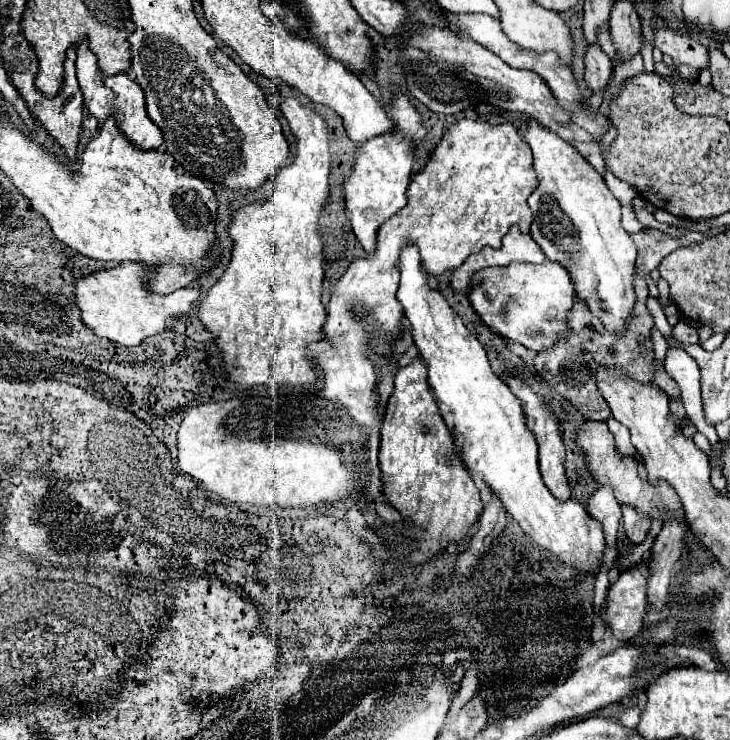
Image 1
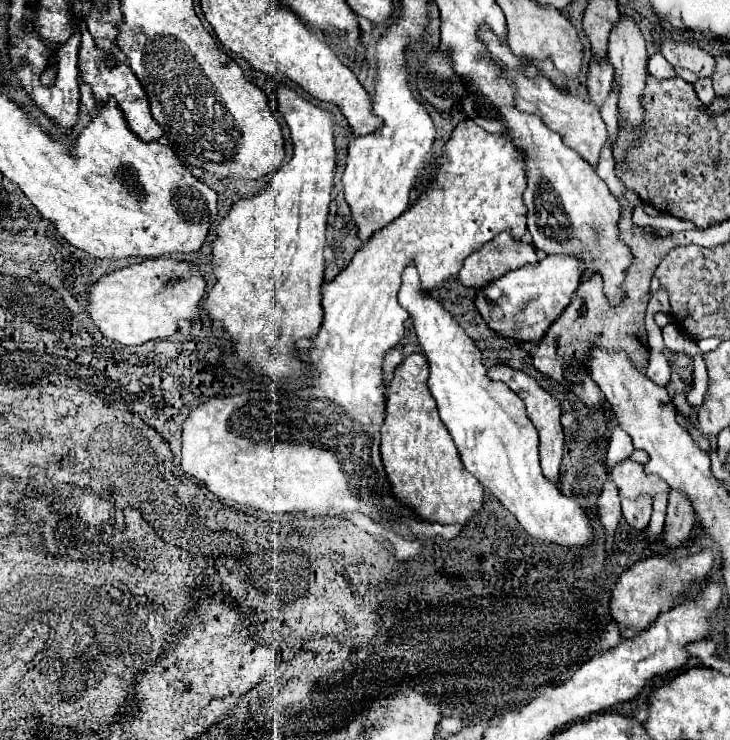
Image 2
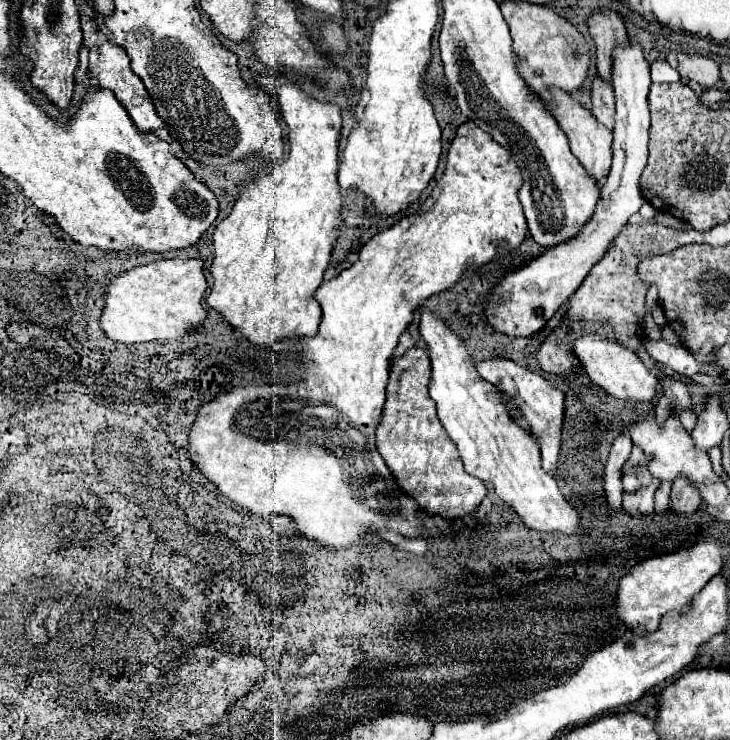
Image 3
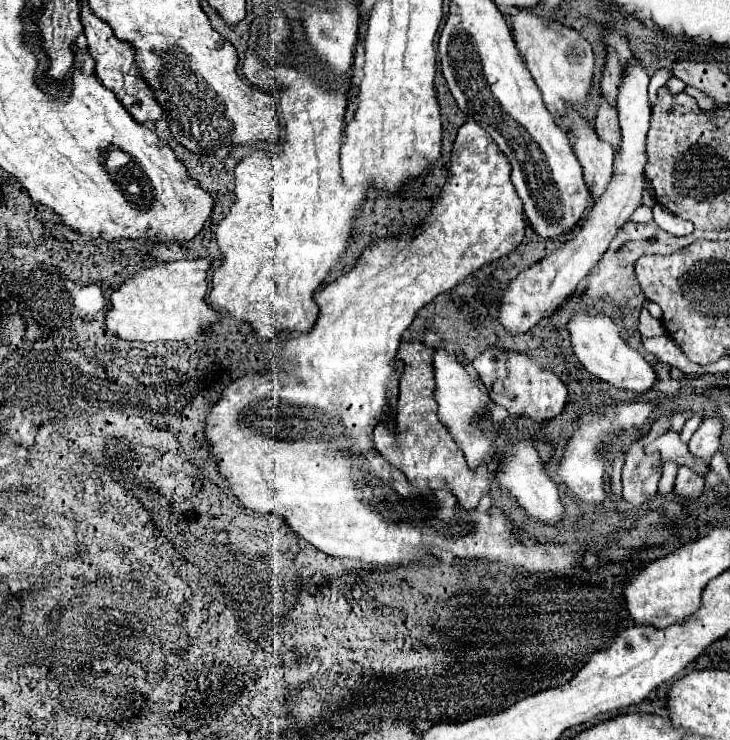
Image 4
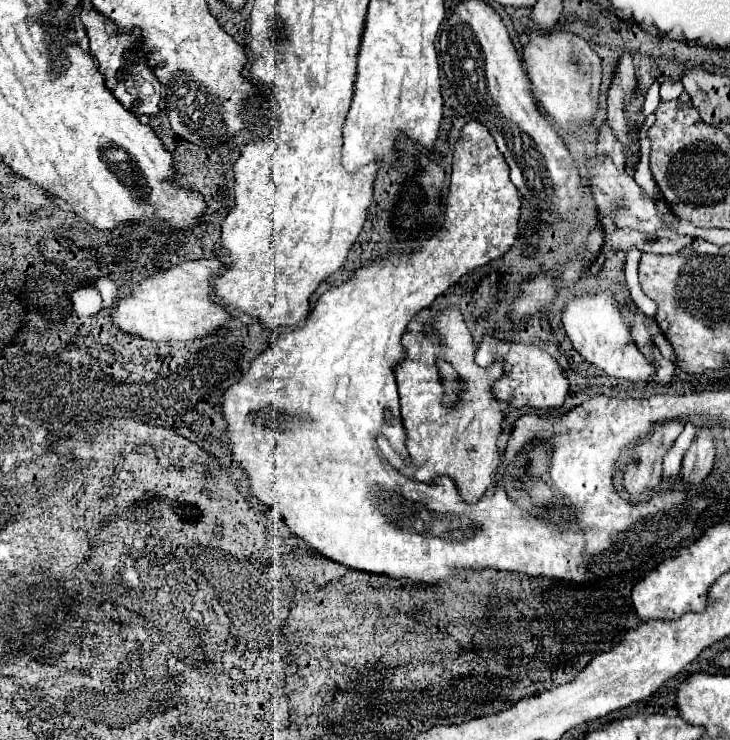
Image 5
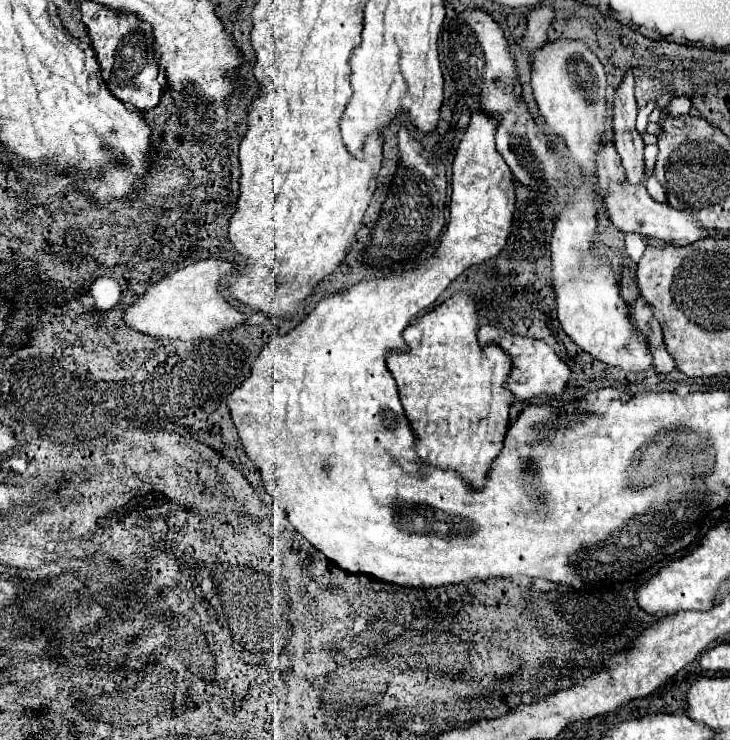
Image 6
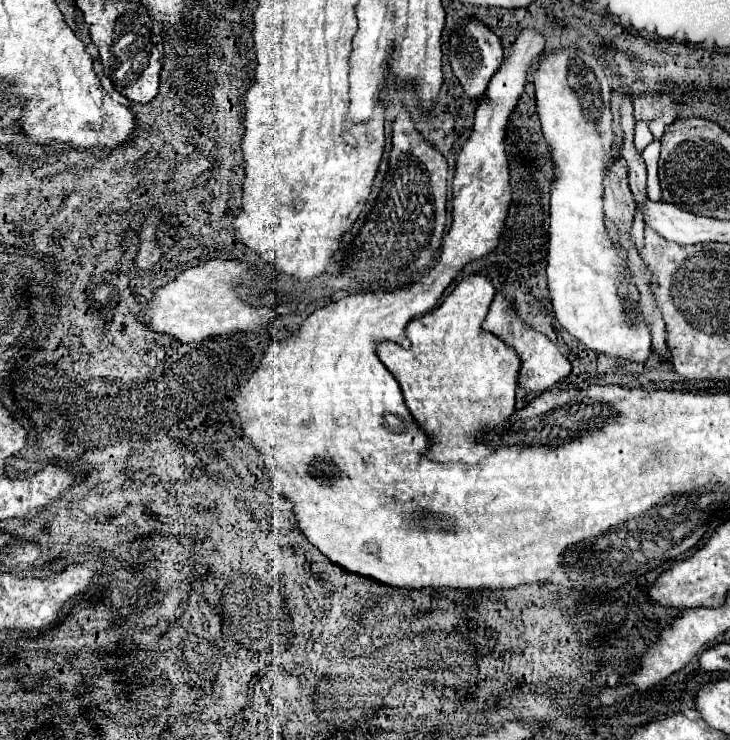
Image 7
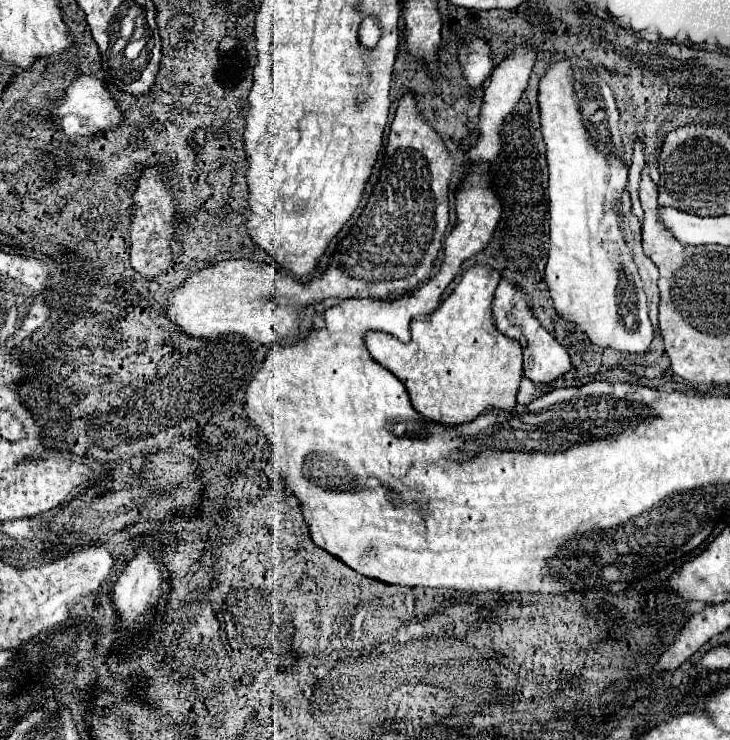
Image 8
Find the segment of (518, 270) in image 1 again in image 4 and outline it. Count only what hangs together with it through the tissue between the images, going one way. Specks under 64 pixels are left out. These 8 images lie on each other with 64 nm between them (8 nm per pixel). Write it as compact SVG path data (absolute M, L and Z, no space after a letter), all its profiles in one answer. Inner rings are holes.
M630 60L628 72L624 74L624 82L620 84L618 94L618 120L622 128L622 146L616 154L616 180L608 186L608 192L594 204L592 212L584 220L582 228L570 238L570 242L552 252L542 262L534 264L518 278L510 282L510 288L502 296L500 304L500 322L510 332L528 332L542 318L552 314L588 276L588 272L596 266L596 262L606 252L612 236L616 236L618 228L628 220L628 216L636 210L642 198L642 172L646 164L646 132L650 124L650 106L648 106L648 74L640 66L638 60Z

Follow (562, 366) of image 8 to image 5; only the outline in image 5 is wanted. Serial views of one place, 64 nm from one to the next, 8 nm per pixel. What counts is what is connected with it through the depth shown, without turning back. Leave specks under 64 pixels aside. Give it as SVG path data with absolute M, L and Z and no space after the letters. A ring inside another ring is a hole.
M482 336L476 352L476 364L488 366L494 356L504 358L504 376L494 384L494 396L498 400L510 402L516 408L530 406L530 408L558 408L564 404L564 396L568 392L568 378L564 368L544 350L538 346L528 346L524 342L500 340L496 336Z

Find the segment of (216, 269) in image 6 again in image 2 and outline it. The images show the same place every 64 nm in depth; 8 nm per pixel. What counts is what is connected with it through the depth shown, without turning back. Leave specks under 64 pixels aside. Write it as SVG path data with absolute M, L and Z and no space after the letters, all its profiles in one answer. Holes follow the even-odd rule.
M154 258L116 270L92 284L88 288L88 312L106 338L124 346L140 346L148 340L174 336L180 330L182 320L198 320L202 314L200 300L204 290L206 280L202 278L198 264L172 258Z

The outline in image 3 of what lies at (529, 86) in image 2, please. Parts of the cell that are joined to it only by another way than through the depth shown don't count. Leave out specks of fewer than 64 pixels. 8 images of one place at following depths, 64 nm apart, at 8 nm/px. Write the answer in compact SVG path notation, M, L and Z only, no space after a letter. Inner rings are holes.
M556 92L554 96L556 100L556 108L548 108L556 122L560 124L560 128L564 130L564 134L570 140L570 150L576 154L576 158L580 160L580 164L586 168L588 176L592 180L596 180L598 184L604 184L608 172L610 172L610 164L612 164L612 136L608 136L608 132L604 132L604 128L600 128L592 116L592 112L584 110L578 102L574 102L566 92Z

